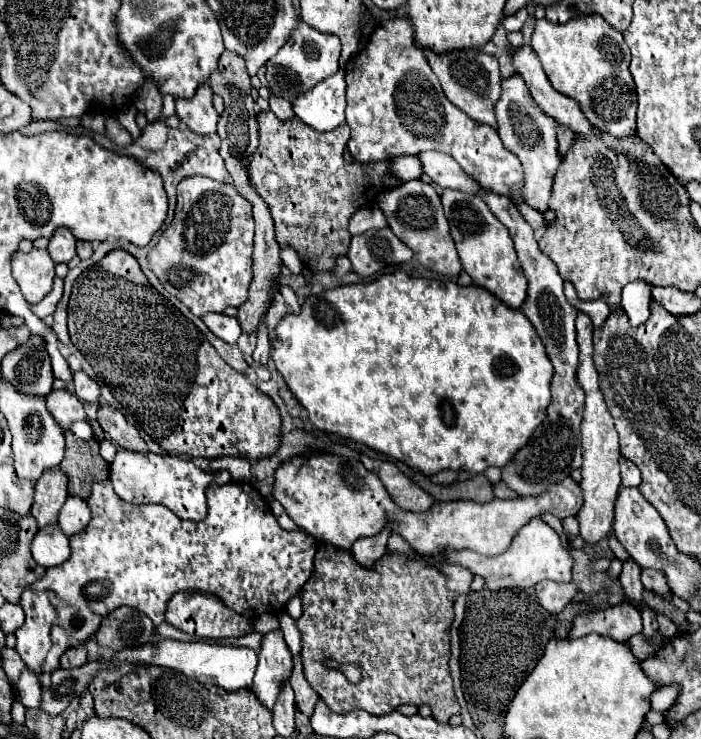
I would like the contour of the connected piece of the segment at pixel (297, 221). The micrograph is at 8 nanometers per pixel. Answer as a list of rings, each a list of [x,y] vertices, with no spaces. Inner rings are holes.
[[[259,112],[257,122],[261,144],[251,158],[249,174],[253,186],[269,204],[277,242],[279,246],[291,244],[311,272],[331,272],[335,260],[347,254],[349,218],[359,208],[374,205],[381,191],[401,186],[389,170],[391,160],[375,164],[345,162],[347,124],[341,124],[335,132],[315,132],[295,116],[279,120],[273,112]]]

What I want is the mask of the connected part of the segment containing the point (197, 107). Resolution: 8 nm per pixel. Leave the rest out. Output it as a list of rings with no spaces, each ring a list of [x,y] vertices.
[[[209,84],[197,88],[191,100],[175,100],[175,104],[177,104],[177,116],[189,130],[201,136],[209,136],[217,132],[219,114],[213,108],[213,92]]]

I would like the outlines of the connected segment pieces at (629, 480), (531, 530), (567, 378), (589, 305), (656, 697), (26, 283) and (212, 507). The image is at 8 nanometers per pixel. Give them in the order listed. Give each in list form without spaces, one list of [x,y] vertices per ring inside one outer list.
[[[621,456],[619,466],[621,466],[621,486],[639,486],[641,484],[641,472],[633,462]]]
[[[533,518],[529,524],[525,524],[519,534],[513,538],[511,546],[507,552],[499,554],[499,556],[483,556],[477,552],[443,552],[443,556],[423,556],[419,552],[415,552],[397,532],[391,532],[389,540],[387,540],[387,554],[401,554],[407,556],[409,560],[423,560],[423,564],[427,566],[435,566],[441,560],[449,562],[449,564],[461,564],[467,570],[471,570],[475,576],[485,578],[485,586],[489,590],[501,590],[501,588],[531,588],[541,580],[555,580],[555,582],[571,582],[571,554],[569,550],[565,550],[561,546],[561,540],[557,536],[557,532],[545,524],[541,518]]]
[[[423,152],[419,154],[423,172],[431,176],[433,182],[437,182],[441,188],[459,190],[465,194],[481,196],[483,202],[491,208],[491,212],[509,228],[511,238],[515,242],[515,250],[521,262],[521,268],[529,280],[529,292],[527,300],[521,308],[521,312],[531,320],[535,326],[547,358],[553,364],[553,378],[551,378],[551,404],[547,408],[547,418],[539,428],[535,428],[531,440],[513,456],[513,460],[501,468],[501,480],[519,496],[537,496],[547,490],[549,484],[561,482],[567,478],[575,468],[581,466],[581,416],[583,416],[583,402],[585,392],[577,382],[577,366],[579,366],[579,346],[575,340],[575,316],[577,310],[569,304],[569,300],[563,294],[563,278],[557,272],[557,266],[537,248],[537,242],[533,238],[533,228],[525,222],[525,218],[517,212],[515,204],[507,196],[499,196],[495,192],[487,192],[485,188],[479,188],[475,180],[467,174],[463,174],[463,168],[451,160],[447,154],[439,152]]]
[[[603,298],[593,301],[582,301],[578,299],[575,307],[581,312],[585,312],[587,316],[591,316],[595,328],[599,328],[601,324],[605,324],[605,320],[609,316],[609,306],[607,306],[607,302]]]
[[[675,684],[671,686],[661,686],[655,694],[653,694],[653,710],[661,712],[671,708],[671,704],[675,704],[675,696],[679,696],[679,688],[675,688]]]
[[[33,248],[27,254],[17,250],[11,260],[11,266],[13,266],[13,278],[17,280],[29,304],[41,302],[43,296],[51,292],[55,278],[55,270],[53,270],[55,262],[51,260],[47,250]]]
[[[111,480],[93,484],[87,504],[93,518],[87,528],[71,536],[69,560],[61,566],[47,568],[43,578],[25,586],[19,600],[25,610],[25,624],[15,630],[17,652],[25,660],[27,668],[39,674],[57,670],[63,652],[87,642],[97,632],[103,618],[121,606],[131,606],[147,614],[153,626],[163,622],[165,606],[171,596],[183,590],[213,594],[227,608],[249,620],[255,620],[265,612],[279,612],[311,576],[313,556],[319,548],[319,540],[315,540],[315,536],[307,536],[303,530],[283,530],[271,514],[267,500],[249,482],[229,482],[223,486],[209,484],[207,518],[201,522],[181,520],[161,504],[127,504],[115,494]]]

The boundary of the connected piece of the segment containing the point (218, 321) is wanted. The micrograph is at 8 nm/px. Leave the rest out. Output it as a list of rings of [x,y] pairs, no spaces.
[[[207,314],[201,318],[205,322],[205,326],[215,334],[219,336],[221,340],[229,342],[229,344],[235,344],[237,338],[241,336],[241,328],[239,328],[239,322],[237,318],[231,318],[227,314]]]

